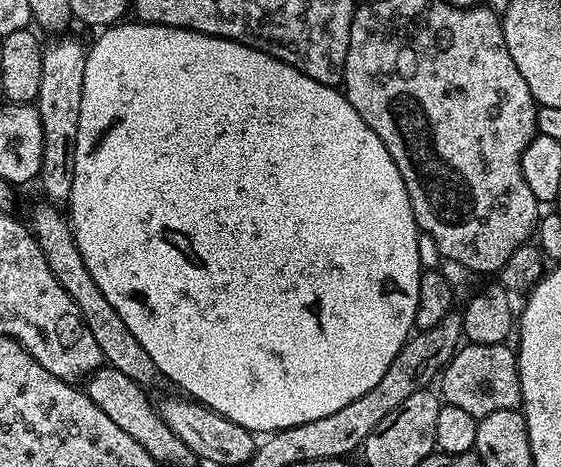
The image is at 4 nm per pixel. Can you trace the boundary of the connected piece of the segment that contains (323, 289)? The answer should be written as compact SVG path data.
M119 21L119 22L117 22L117 23L115 23L115 24L113 24L113 25L111 25L111 26L109 26L109 27L107 27L107 28L105 28L105 30L103 30L103 31L102 31L102 32L101 32L101 34L99 34L99 35L102 35L102 36L100 36L100 37L99 37L99 39L98 39L98 40L96 40L96 41L95 41L95 43L94 43L94 44L92 44L92 45L91 45L91 44L89 44L89 47L88 47L88 50L87 50L87 52L86 52L86 64L85 64L85 65L84 65L84 97L80 97L80 125L76 125L76 141L75 141L75 142L74 142L74 176L73 176L73 177L72 177L72 193L71 193L71 194L70 194L70 197L69 197L69 200L68 200L68 208L69 208L69 207L70 207L70 211L69 211L69 210L68 210L68 220L69 220L69 224L70 224L70 225L71 225L71 227L72 227L72 228L73 228L73 232L74 232L74 239L75 239L75 243L76 243L76 245L77 245L77 246L78 246L78 247L79 247L79 251L80 251L80 257L82 257L82 258L83 258L83 261L84 261L84 265L86 265L86 266L87 266L87 269L88 269L88 273L90 273L90 274L91 274L91 275L92 275L92 279L93 279L93 280L94 280L94 281L96 281L96 285L98 285L98 286L99 286L99 287L100 287L100 292L101 292L101 293L104 293L104 297L105 297L105 298L106 298L106 300L107 300L107 301L108 301L108 305L112 305L112 309L116 309L116 313L120 313L120 321L124 321L124 325L128 325L128 333L132 333L132 337L136 337L136 341L140 341L140 345L144 345L144 353L148 353L148 357L152 357L152 361L156 361L156 369L157 369L157 370L158 370L158 374L159 374L159 376L161 376L161 378L162 378L162 379L163 379L163 380L165 380L165 379L171 379L171 381L172 381L172 382L174 382L174 383L175 383L175 385L176 385L176 386L178 386L178 387L179 387L179 389L180 389L180 390L182 390L182 391L179 391L179 392L182 392L182 393L185 393L185 394L186 394L186 395L187 395L187 396L189 396L189 398L191 398L191 399L193 399L193 400L195 400L195 401L197 401L197 402L199 402L199 403L202 403L202 404L204 404L204 405L205 405L205 406L206 406L206 407L209 407L209 408L210 408L210 410L211 410L211 411L215 411L215 412L216 412L216 413L217 413L217 414L218 414L218 415L223 415L223 416L224 416L224 417L225 417L225 419L227 419L227 420L228 420L228 421L232 421L232 422L233 422L233 423L235 423L235 424L236 424L236 425L240 425L240 426L241 426L241 427L243 427L243 428L244 428L244 429L248 429L248 430L249 430L249 431L253 431L253 432L255 432L255 433L261 433L261 431L266 431L266 432L262 432L262 433L277 433L277 432L280 432L280 431L283 431L283 430L284 430L284 429L288 429L288 428L289 428L289 427L291 427L291 426L292 426L292 425L304 425L304 424L305 424L305 423L307 423L307 422L308 422L308 421L316 421L316 420L317 420L317 419L319 419L319 418L320 418L320 417L328 417L328 413L336 413L336 412L337 412L337 411L339 411L339 410L340 410L340 409L344 409L344 405L352 405L352 401L356 401L356 400L357 400L357 399L359 399L359 398L360 398L360 397L364 397L364 393L368 393L368 392L369 392L369 391L370 391L370 390L371 390L371 389L372 389L372 385L376 385L376 381L380 381L380 377L384 377L384 373L388 373L388 365L392 365L392 361L396 361L396 353L400 353L400 349L401 349L401 348L402 348L402 346L404 346L404 344L406 344L406 340L407 340L407 339L409 339L409 338L410 338L410 336L411 336L411 334L412 334L412 332L413 332L413 331L414 331L414 330L415 330L415 326L414 326L414 318L415 318L415 317L416 317L416 305L417 305L417 304L418 304L418 302L419 302L419 301L420 301L420 277L421 277L421 276L422 276L422 273L423 273L423 270L424 270L424 264L422 264L422 251L421 251L421 249L420 249L420 248L418 248L418 238L420 238L420 232L419 232L419 229L418 229L418 222L417 222L417 221L416 221L416 217L415 217L415 216L414 216L414 210L413 210L413 209L412 209L412 201L411 201L411 200L410 200L410 198L409 198L409 197L408 197L408 189L407 189L407 188L406 188L406 186L405 186L405 185L404 185L404 177L400 177L400 169L396 169L396 161L392 161L392 157L391 157L391 156L390 156L390 154L389 154L389 153L388 153L388 149L384 149L384 141L380 141L380 137L376 137L376 133L372 133L372 129L371 129L371 128L370 128L370 126L369 126L369 125L368 125L368 124L366 124L366 122L365 122L365 121L364 121L364 117L360 117L360 113L356 113L356 109L352 109L352 105L351 105L351 104L350 104L350 103L349 103L349 101L347 101L347 99L346 99L346 97L345 97L345 94L343 94L343 92L342 92L342 91L341 91L341 90L339 90L339 88L338 88L338 87L329 87L329 86L328 86L328 85L320 85L320 81L312 81L312 77L304 77L304 73L300 73L300 69L292 69L292 65L288 65L288 64L287 64L287 63L285 63L285 62L284 62L284 61L280 61L280 60L279 60L279 59L277 59L277 58L276 58L276 57L272 57L272 56L271 56L271 55L269 55L269 54L268 54L268 53L264 53L264 52L263 52L263 51L261 51L261 50L260 50L260 49L252 49L252 48L251 48L251 47L249 47L249 46L248 46L248 45L244 45L244 44L243 44L243 43L237 43L237 42L236 42L236 41L232 41L232 40L231 40L231 39L225 39L225 38L224 38L224 37L212 37L212 36L211 36L211 35L205 35L205 34L204 34L204 33L200 33L200 32L199 32L199 31L193 31L193 30L192 30L192 29L184 29L184 28L183 28L183 27L169 27L169 26L168 26L168 25L156 25L156 24L155 24L155 23L144 23L144 22L141 22L141 21L133 21L133 22L134 22L134 23L126 23L126 22L127 22L127 21Z

